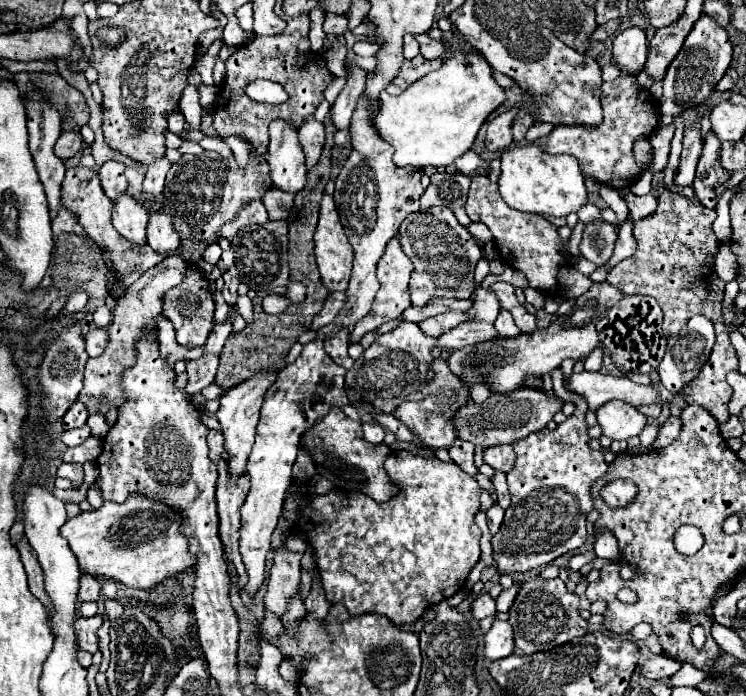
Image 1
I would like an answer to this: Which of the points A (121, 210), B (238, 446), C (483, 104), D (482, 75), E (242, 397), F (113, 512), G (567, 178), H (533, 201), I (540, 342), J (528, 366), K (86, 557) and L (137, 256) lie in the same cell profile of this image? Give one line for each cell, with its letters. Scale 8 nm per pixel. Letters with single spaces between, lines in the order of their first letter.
A
B E
C D
F K
G H
I J
L

